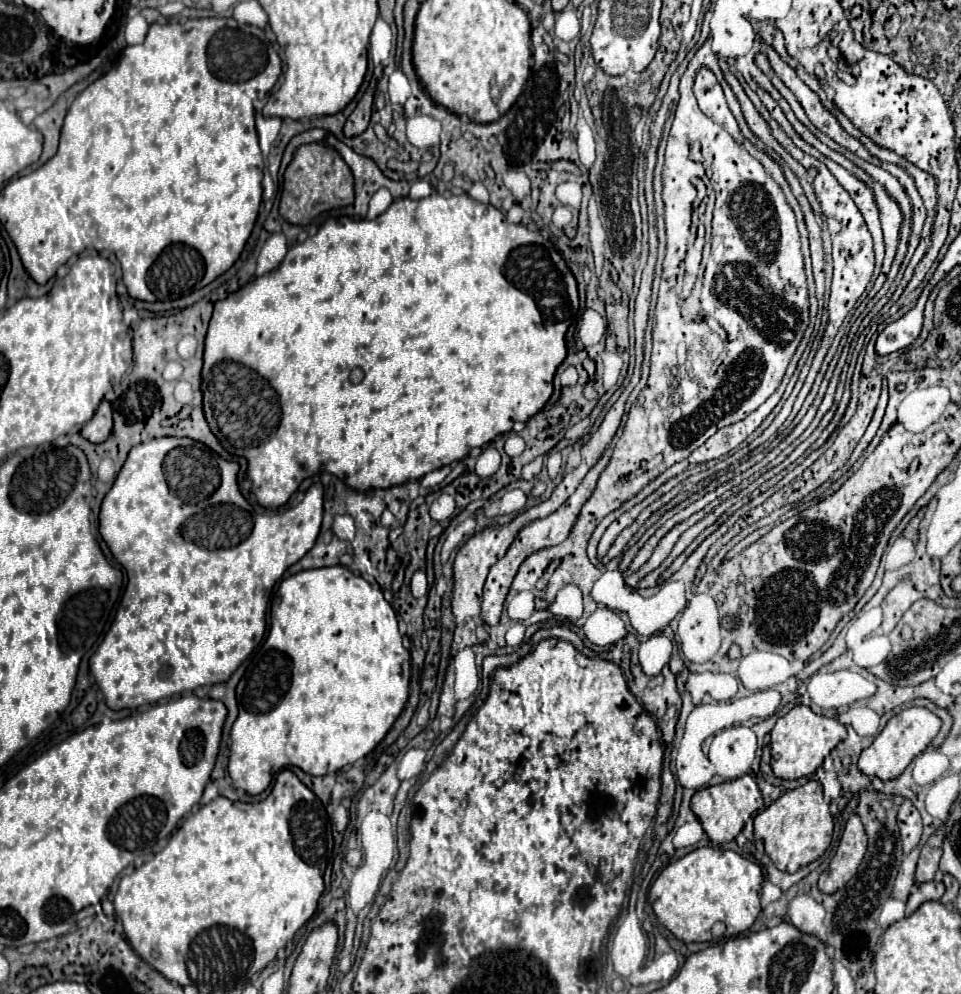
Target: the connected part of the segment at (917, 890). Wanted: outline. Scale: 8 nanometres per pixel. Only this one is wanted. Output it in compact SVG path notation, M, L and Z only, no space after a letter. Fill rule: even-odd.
M935 878L931 882L923 882L923 884L915 886L909 900L907 900L907 912L905 914L913 914L923 902L939 900L943 896L943 892L945 892L945 886L943 886L941 878Z

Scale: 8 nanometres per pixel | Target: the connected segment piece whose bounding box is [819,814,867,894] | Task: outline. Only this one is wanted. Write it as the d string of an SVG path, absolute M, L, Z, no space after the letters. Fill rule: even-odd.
M853 814L845 824L839 848L829 868L819 876L819 890L825 894L841 890L841 886L845 886L853 878L853 874L857 874L865 850L867 850L867 836L859 816Z

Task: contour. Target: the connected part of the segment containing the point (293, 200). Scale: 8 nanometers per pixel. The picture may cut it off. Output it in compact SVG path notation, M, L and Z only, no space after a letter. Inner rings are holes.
M305 144L297 148L291 164L285 170L279 214L289 224L307 226L327 210L353 204L354 197L353 174L345 160L339 156L339 152L327 144Z

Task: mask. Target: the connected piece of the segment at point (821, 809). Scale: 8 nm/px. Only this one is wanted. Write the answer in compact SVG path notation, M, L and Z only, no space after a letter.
M815 780L785 792L779 800L754 817L753 826L754 837L765 844L765 852L783 872L797 872L799 868L823 856L833 836L833 816L823 798L823 788Z

